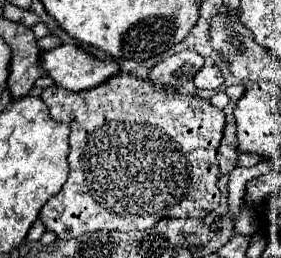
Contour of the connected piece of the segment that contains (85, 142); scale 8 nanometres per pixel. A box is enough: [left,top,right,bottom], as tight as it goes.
[42,74,226,230]

